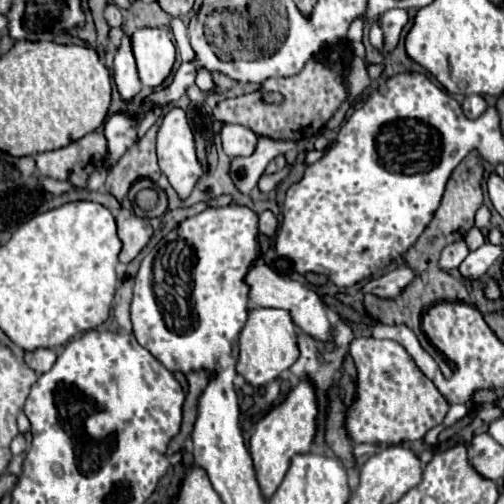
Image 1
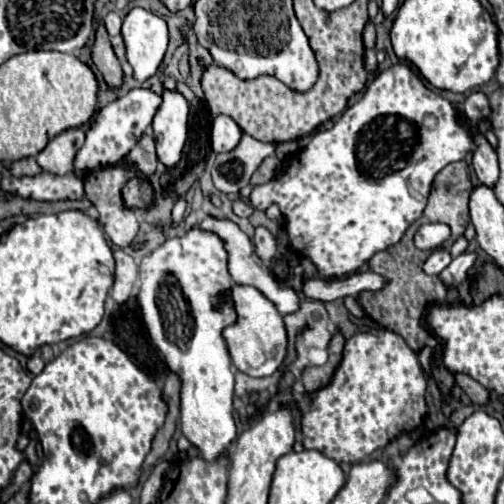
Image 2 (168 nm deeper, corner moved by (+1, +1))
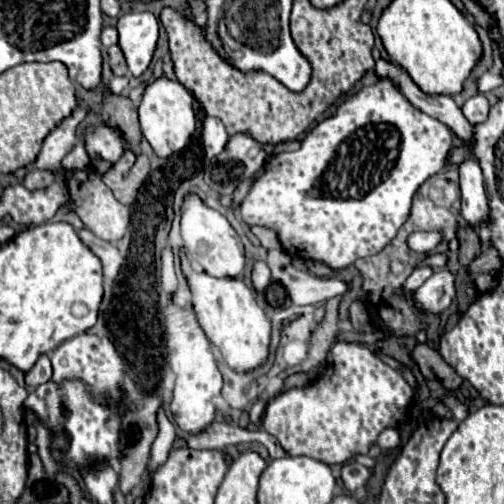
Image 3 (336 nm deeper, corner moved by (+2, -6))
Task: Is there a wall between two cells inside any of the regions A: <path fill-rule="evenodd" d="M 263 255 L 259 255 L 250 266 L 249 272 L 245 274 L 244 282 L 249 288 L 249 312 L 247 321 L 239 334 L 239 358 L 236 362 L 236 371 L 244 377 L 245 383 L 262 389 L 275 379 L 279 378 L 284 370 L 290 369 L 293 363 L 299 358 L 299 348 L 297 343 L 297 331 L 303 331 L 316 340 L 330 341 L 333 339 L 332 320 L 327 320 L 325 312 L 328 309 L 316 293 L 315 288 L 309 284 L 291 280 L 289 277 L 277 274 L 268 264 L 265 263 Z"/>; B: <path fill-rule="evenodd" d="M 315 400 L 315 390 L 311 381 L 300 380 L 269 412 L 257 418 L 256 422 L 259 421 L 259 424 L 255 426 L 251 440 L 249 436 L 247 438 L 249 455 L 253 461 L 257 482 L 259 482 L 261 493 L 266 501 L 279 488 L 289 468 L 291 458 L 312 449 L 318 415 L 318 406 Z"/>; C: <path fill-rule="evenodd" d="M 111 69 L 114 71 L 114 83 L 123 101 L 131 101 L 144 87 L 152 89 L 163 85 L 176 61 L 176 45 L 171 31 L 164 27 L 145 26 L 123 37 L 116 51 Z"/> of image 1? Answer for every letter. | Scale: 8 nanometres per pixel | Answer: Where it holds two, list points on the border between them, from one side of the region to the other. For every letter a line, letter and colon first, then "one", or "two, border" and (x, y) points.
A: two, border (250, 307), (266, 306), (285, 309), (297, 330)
B: one
C: two, border (129, 36), (136, 72), (142, 87)

